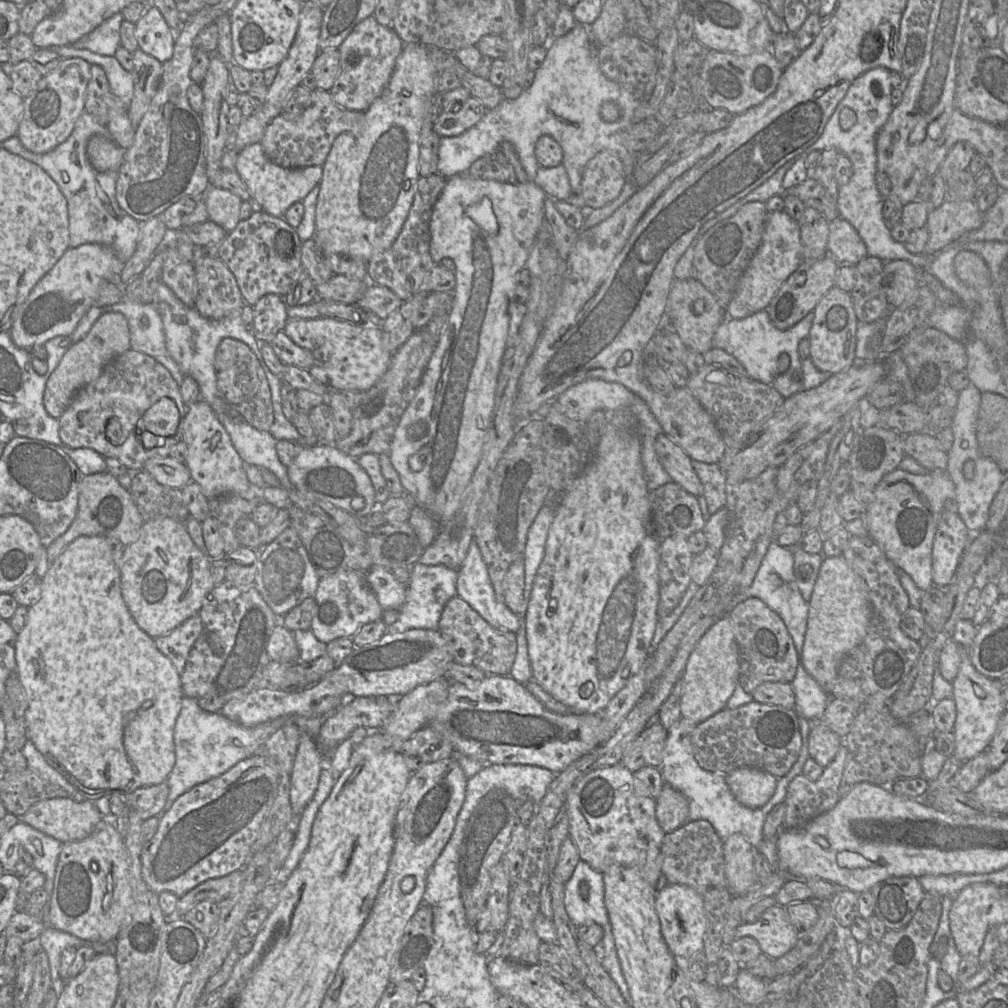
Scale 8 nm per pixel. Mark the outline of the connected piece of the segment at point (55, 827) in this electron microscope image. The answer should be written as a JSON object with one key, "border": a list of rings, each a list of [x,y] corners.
{"border":[[[56,797],[35,803],[22,817],[18,818],[19,821],[23,821],[45,835],[66,843],[87,838],[104,817],[97,810],[93,801],[75,802],[69,797]]]}

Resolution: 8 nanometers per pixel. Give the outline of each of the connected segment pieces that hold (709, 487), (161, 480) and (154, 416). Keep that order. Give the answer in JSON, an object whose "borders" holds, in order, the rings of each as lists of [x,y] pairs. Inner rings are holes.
{"borders":[[[[691,460],[702,486],[703,496],[706,499],[708,512],[713,515],[726,506],[726,477],[718,464],[709,464]]],[[[170,456],[149,458],[143,470],[151,474],[159,484],[171,488],[182,489],[192,480],[186,465]]],[[[163,397],[145,411],[138,429],[161,437],[173,437],[178,429],[180,414],[174,400]]]]}

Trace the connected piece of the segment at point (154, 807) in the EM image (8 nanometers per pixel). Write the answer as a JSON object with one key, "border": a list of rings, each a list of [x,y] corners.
{"border":[[[167,782],[140,787],[124,797],[126,806],[136,810],[145,821],[160,814],[169,794]]]}

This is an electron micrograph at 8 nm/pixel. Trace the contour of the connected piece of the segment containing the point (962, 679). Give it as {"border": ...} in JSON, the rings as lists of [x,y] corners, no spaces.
{"border":[[[959,645],[961,657],[958,674],[952,682],[952,699],[956,705],[956,719],[953,727],[955,749],[953,755],[960,760],[968,761],[986,751],[996,732],[998,722],[1006,712],[1002,700],[1002,688],[997,680],[978,672],[973,666],[968,648]]]}

